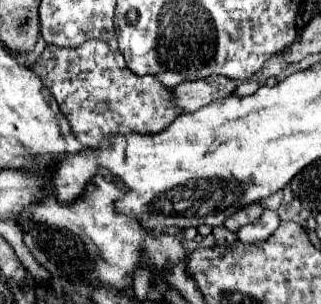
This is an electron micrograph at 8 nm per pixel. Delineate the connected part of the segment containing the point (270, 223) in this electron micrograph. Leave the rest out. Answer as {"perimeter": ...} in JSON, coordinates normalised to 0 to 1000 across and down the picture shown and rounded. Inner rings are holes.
{"perimeter":[[[822,688],[816,714],[810,714],[798,734],[748,747],[735,773],[741,773],[748,793],[798,799],[798,793],[810,793],[810,786],[829,786],[866,740],[872,740],[872,714],[866,714],[866,701],[847,694],[847,688]]]}

